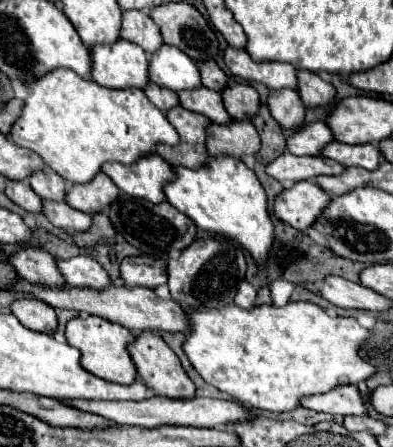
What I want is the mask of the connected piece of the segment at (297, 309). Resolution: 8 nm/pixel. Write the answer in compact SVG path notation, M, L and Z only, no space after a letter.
M287 302L285 306L255 306L251 310L227 304L219 310L197 310L189 314L189 336L183 344L191 366L211 386L227 392L249 408L269 412L287 412L299 406L303 396L323 394L339 384L357 384L367 380L375 366L359 356L359 344L369 336L355 318L331 318L311 302Z

